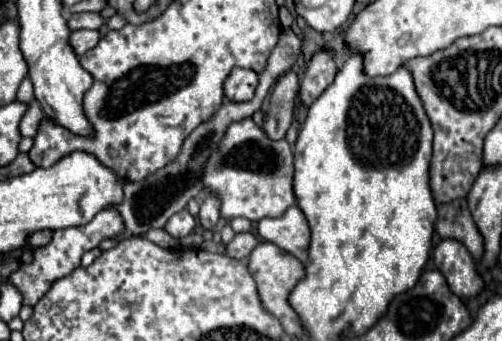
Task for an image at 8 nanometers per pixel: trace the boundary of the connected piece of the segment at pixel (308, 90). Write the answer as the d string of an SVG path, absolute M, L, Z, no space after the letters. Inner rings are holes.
M317 51L313 53L307 71L301 79L301 89L299 89L299 99L305 105L311 105L335 79L337 75L337 65L333 59L331 51Z

